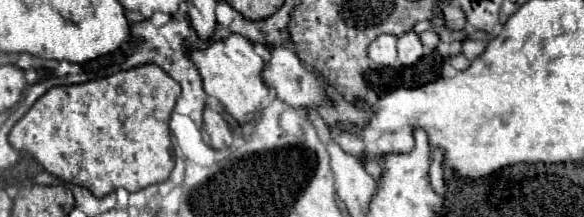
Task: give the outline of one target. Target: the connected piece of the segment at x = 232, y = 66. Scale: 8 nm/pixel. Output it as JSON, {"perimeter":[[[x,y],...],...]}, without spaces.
{"perimeter":[[[230,34],[228,38],[216,40],[204,50],[198,48],[188,48],[186,56],[190,56],[190,62],[196,64],[202,80],[204,80],[204,92],[208,96],[214,96],[220,100],[220,104],[230,112],[240,124],[254,118],[260,110],[262,98],[270,92],[262,78],[260,70],[264,68],[264,60],[254,52],[254,46],[250,44],[248,38],[240,34]]]}

